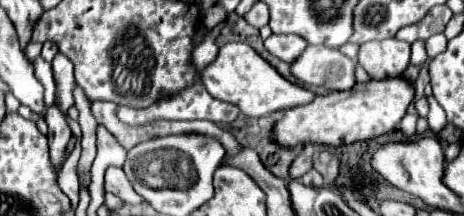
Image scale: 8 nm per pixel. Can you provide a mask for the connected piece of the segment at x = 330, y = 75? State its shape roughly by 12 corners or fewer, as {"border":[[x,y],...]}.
{"border":[[308,45],[290,65],[306,87],[346,91],[356,63],[338,49]]}

